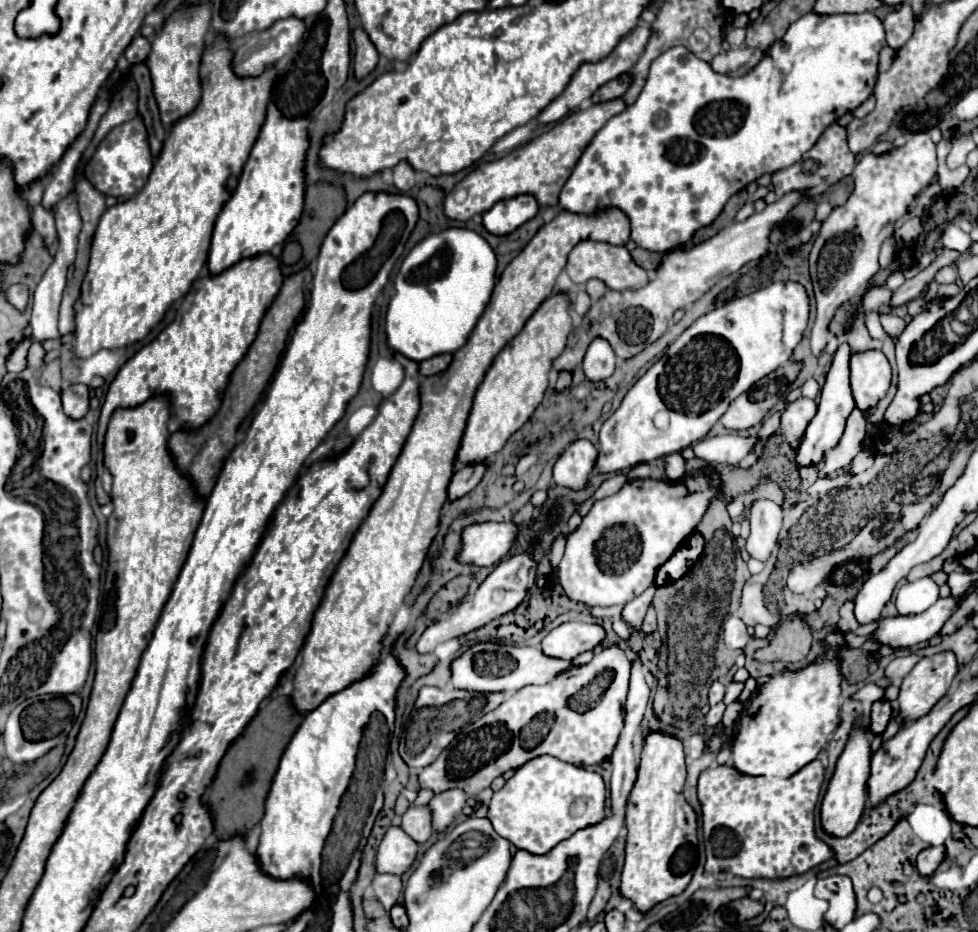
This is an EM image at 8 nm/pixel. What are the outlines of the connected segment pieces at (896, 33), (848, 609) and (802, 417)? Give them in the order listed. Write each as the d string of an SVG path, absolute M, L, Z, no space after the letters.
M904 3L900 9L890 11L884 17L884 29L886 29L886 41L892 49L900 49L912 35L914 29L914 13L908 3Z
M846 601L840 609L840 621L838 621L838 629L842 633L846 631L856 631L860 627L860 623L854 617L854 601Z
M800 397L792 403L788 403L786 409L782 411L780 435L784 437L784 441L788 443L790 449L796 449L796 445L800 445L800 441L804 437L804 429L816 415L816 409L818 409L816 401Z

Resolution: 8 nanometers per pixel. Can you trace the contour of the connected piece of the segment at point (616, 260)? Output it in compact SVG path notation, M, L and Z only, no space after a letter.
M580 241L568 255L568 263L566 263L566 271L570 275L570 279L574 283L586 283L588 279L600 279L606 283L608 289L616 289L616 291L624 291L624 289L640 289L648 283L648 273L638 267L628 249L626 247L618 247L618 245L610 245L610 243L600 243L600 241Z

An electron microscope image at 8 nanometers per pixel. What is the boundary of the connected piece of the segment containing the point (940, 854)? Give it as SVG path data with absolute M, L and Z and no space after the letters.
M926 847L924 851L920 851L918 859L916 859L916 869L922 877L928 877L936 871L936 867L944 861L944 847Z

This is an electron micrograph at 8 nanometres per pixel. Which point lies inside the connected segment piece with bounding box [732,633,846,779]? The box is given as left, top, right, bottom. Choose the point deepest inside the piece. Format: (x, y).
(789, 720)

